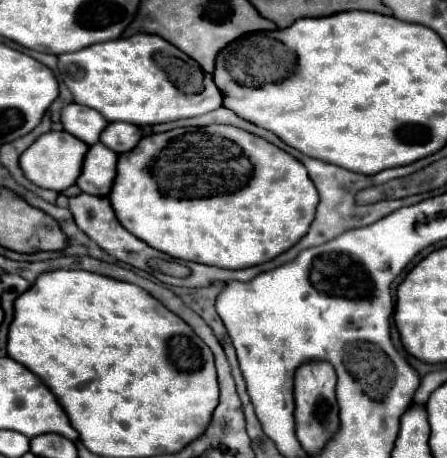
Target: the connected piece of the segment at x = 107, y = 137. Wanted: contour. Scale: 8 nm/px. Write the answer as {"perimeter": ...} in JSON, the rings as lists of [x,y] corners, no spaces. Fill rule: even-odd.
{"perimeter":[[[110,123],[100,135],[100,141],[116,153],[132,151],[140,139],[142,139],[142,129],[130,123]]]}

